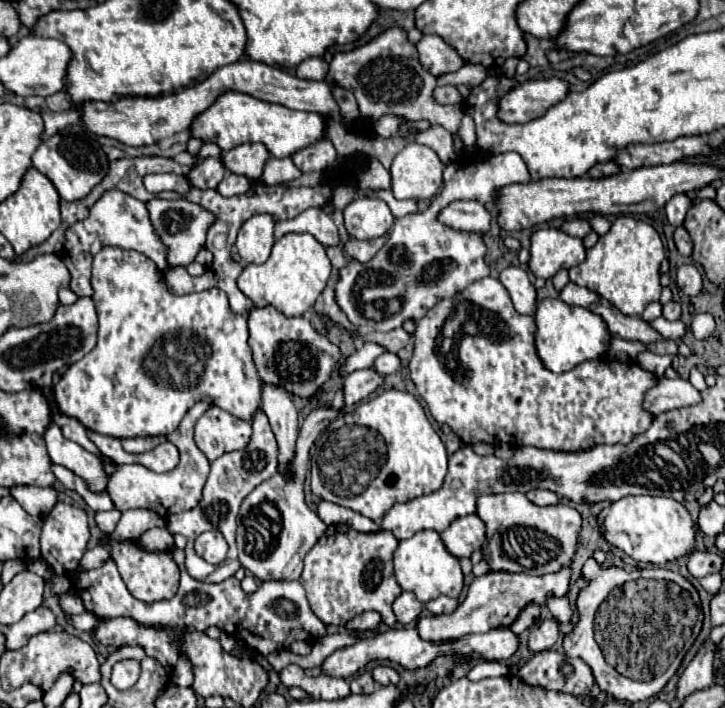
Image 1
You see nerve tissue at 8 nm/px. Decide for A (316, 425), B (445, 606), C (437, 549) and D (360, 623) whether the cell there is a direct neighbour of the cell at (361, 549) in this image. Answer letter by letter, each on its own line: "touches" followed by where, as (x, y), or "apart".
A: touches (309, 550)
B: apart
C: touches (393, 569)
D: touches (364, 612)

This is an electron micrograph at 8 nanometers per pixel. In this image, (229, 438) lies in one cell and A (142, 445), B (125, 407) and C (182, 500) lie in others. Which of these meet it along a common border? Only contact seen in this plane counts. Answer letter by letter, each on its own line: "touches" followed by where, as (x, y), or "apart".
A: apart
B: touches (230, 414)
C: touches (194, 438)

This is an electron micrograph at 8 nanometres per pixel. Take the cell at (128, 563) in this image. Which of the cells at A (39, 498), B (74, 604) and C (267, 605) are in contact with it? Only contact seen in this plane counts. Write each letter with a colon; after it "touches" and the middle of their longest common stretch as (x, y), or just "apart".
A: apart
B: apart
C: touches (146, 600)

